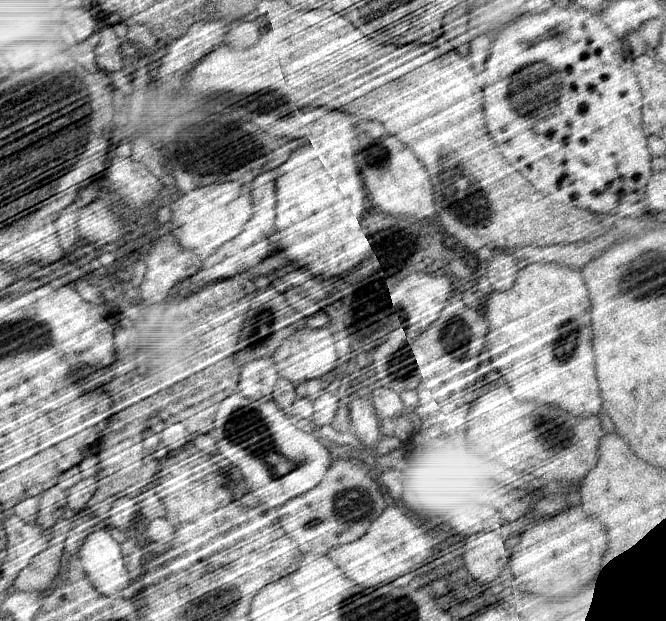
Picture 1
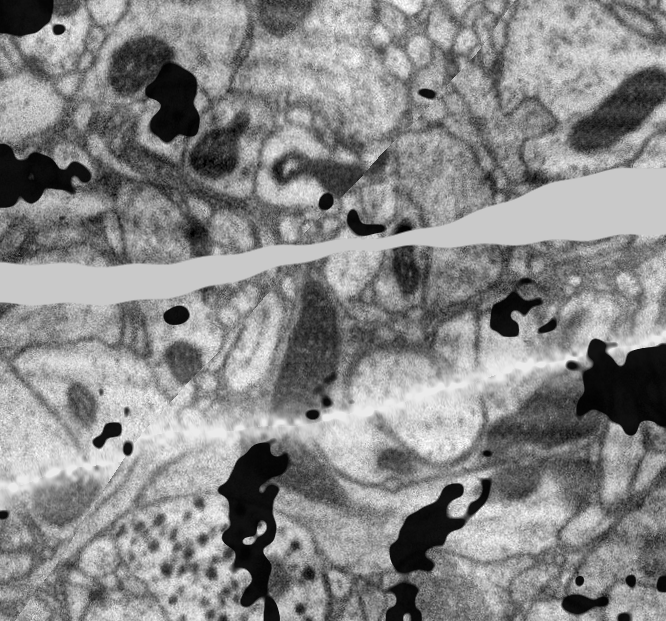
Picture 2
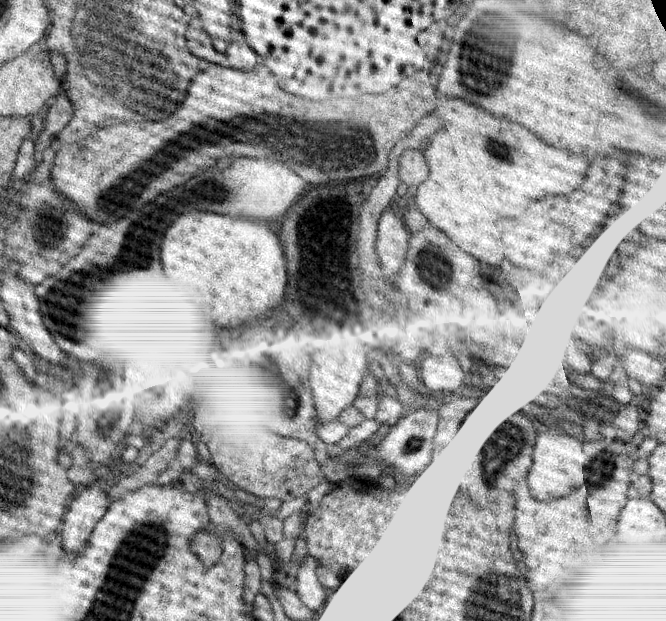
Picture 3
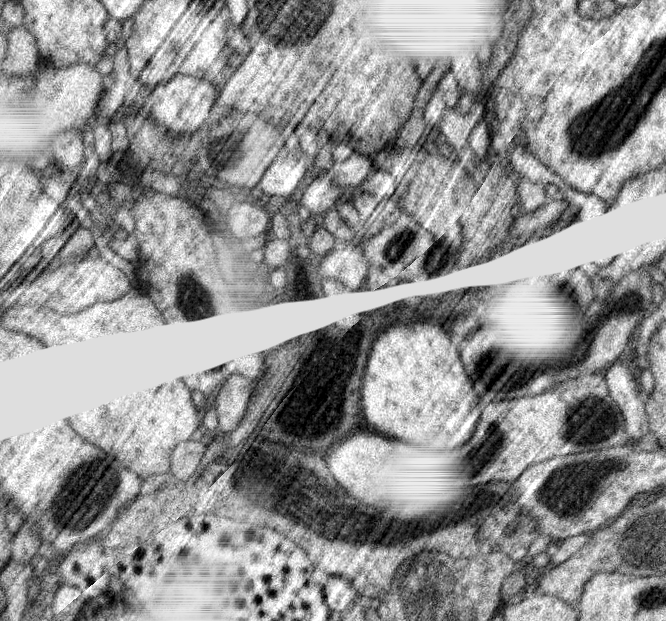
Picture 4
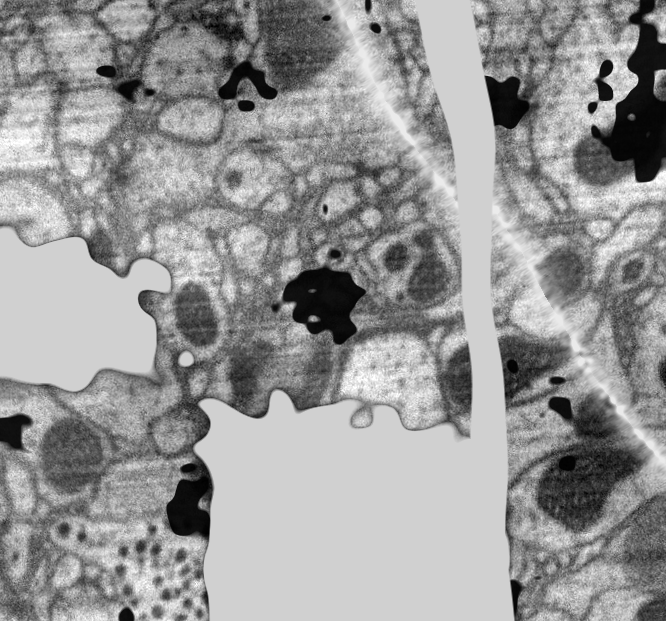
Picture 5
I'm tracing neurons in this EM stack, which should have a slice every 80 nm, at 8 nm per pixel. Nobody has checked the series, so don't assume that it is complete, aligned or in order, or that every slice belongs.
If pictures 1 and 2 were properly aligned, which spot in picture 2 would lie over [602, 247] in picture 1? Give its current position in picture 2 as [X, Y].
[136, 476]

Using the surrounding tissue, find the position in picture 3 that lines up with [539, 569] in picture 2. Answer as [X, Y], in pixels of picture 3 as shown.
[52, 138]

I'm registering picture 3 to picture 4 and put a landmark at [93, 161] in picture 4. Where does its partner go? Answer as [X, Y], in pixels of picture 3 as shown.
[624, 373]

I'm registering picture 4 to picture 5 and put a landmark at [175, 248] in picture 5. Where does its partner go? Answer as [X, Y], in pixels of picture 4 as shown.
[169, 229]

